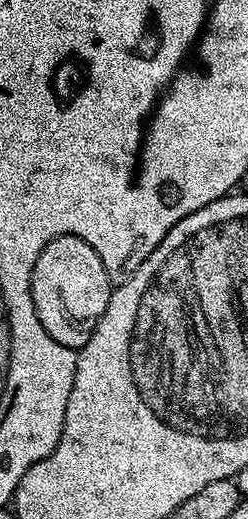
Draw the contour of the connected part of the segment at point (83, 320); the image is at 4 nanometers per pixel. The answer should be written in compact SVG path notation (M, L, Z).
M73 234L53 238L43 247L32 267L32 304L47 335L59 344L80 350L110 303L113 281L102 258L87 241Z

